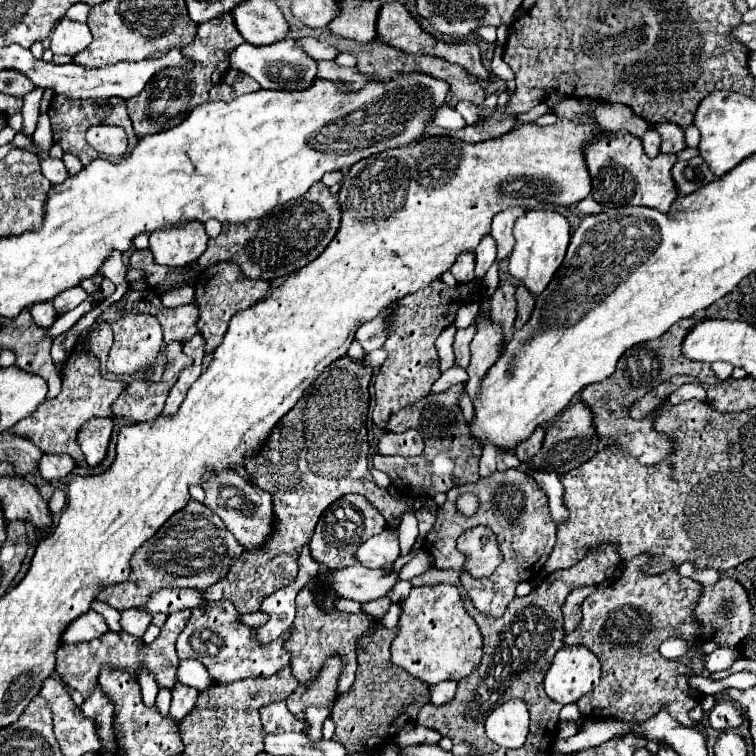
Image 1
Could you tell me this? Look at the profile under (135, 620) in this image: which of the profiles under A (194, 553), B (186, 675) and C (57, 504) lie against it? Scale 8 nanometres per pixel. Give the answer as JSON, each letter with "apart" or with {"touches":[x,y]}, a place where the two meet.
{"A":{"touches":[130,608]},"B":"apart","C":"apart"}

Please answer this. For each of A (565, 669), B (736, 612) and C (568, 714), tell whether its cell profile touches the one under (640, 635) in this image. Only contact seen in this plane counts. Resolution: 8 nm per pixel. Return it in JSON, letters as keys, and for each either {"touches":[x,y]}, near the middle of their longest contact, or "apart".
{"A":{"touches":[599,664]},"B":{"touches":[695,617]},"C":{"touches":[579,710]}}

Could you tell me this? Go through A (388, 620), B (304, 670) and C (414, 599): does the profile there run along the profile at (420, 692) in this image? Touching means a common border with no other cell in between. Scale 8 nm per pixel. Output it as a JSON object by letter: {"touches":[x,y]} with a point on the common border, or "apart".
{"A":{"touches":[385,627]},"B":{"touches":[356,658]},"C":{"touches":[401,666]}}

